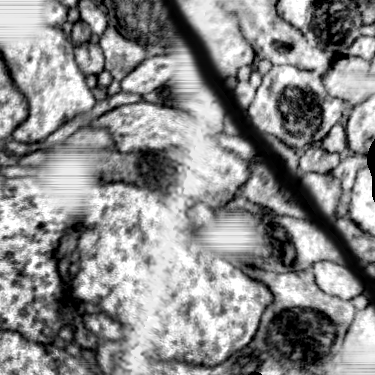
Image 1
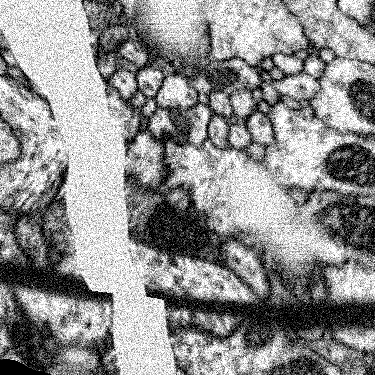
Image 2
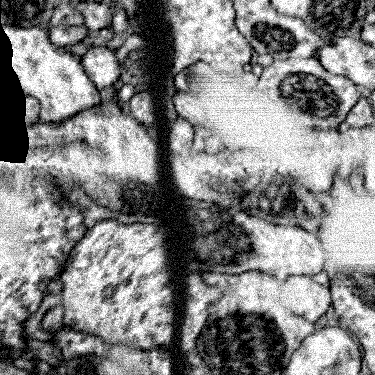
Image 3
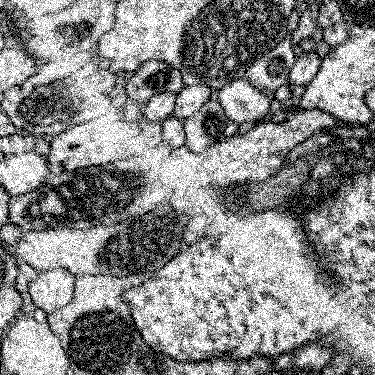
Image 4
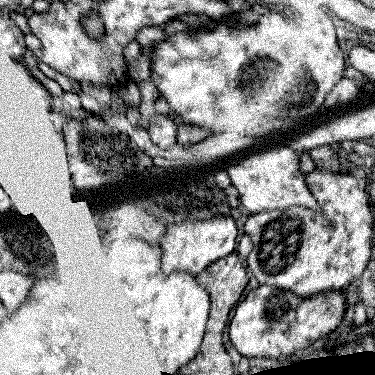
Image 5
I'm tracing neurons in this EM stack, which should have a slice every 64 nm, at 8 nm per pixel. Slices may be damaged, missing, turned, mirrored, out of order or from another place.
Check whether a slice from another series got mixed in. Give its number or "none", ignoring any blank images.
5

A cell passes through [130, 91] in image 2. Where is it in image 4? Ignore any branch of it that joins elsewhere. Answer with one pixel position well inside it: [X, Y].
[306, 67]

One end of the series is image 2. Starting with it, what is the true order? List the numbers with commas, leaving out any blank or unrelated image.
2, 1, 4, 3

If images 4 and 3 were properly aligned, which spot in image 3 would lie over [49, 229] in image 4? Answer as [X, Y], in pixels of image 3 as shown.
[300, 232]

